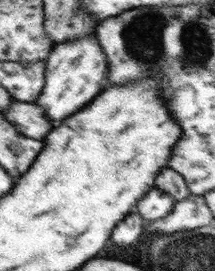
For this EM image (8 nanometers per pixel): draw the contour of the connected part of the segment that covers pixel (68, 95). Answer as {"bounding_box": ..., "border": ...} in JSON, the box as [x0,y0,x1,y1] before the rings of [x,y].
{"bounding_box":[34,33,108,124],"border":[[[88,33],[84,37],[53,45],[48,58],[45,59],[44,88],[34,103],[44,108],[50,122],[58,124],[83,109],[108,86],[108,59],[95,33]]]}

